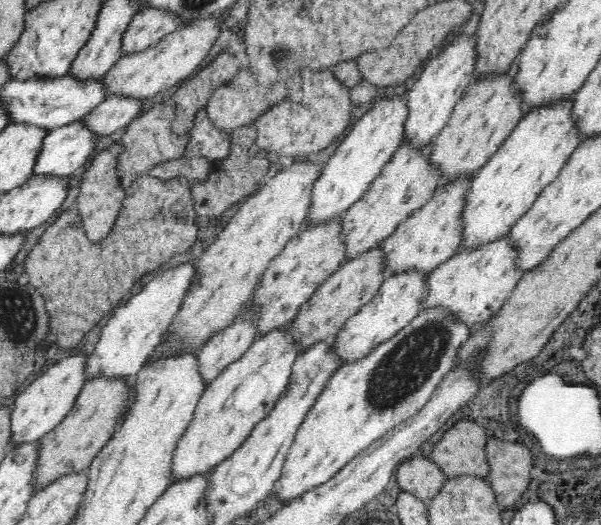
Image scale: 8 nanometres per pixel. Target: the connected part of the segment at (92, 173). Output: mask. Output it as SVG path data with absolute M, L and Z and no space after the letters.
M106 149L100 151L100 154L94 156L92 164L86 169L80 182L76 208L82 217L86 236L90 236L90 240L102 240L102 236L108 236L125 197L125 188L121 185L120 178L116 178L119 174L116 174L110 162L115 162L114 156Z

